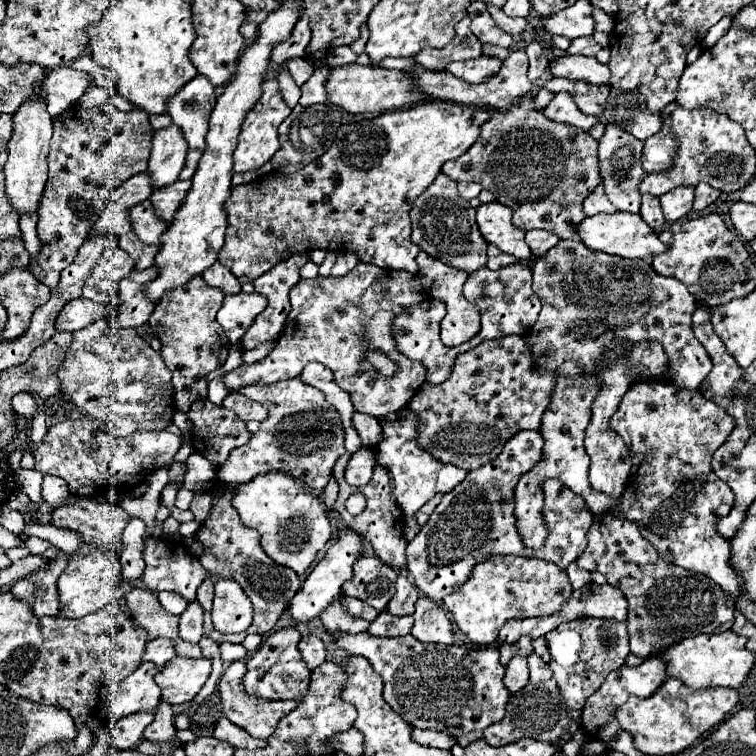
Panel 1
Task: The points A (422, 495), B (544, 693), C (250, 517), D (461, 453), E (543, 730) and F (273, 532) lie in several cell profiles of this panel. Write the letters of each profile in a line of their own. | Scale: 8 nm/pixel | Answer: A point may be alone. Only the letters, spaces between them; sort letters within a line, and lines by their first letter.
A
B E
C F
D

